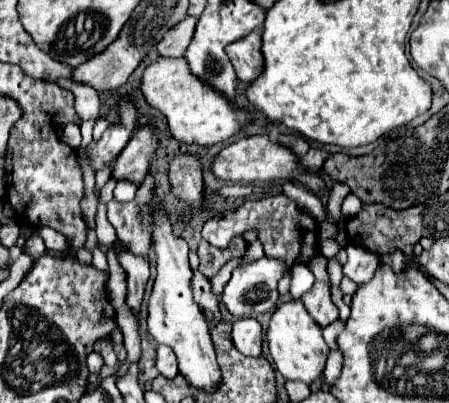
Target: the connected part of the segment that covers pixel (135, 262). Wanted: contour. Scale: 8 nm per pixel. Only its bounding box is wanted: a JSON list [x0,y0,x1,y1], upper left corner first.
[117,251,149,315]

